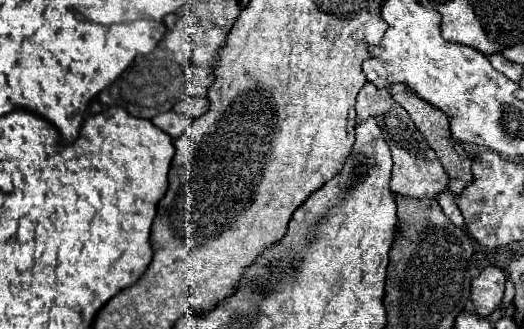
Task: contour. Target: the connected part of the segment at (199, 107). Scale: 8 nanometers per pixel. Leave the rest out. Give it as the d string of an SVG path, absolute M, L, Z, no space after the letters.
M193 97L193 99L185 99L183 103L177 103L173 107L173 111L181 113L189 119L197 119L197 117L201 117L201 113L205 113L207 107L209 107L209 101L205 97L197 97L197 99Z

